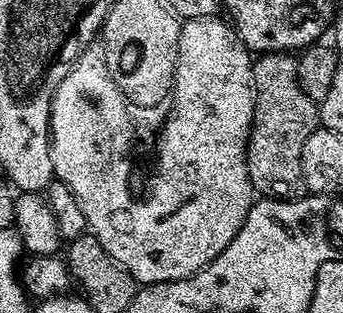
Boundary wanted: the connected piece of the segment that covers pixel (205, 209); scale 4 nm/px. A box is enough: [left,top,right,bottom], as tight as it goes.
[51,16,255,285]

